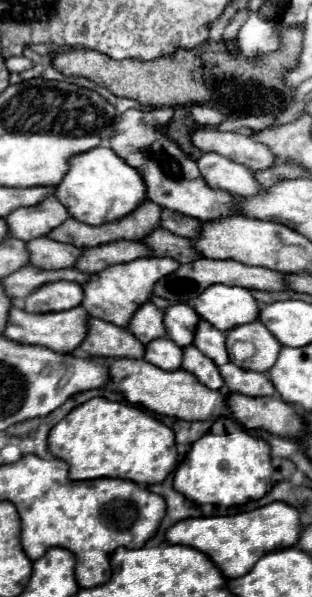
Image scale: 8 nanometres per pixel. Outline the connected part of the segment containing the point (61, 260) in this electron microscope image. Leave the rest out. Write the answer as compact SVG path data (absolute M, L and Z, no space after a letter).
M34 238L26 242L26 250L30 256L30 264L42 270L58 270L58 268L70 268L76 262L76 256L80 254L78 248L72 244L60 244L56 240L48 238Z

